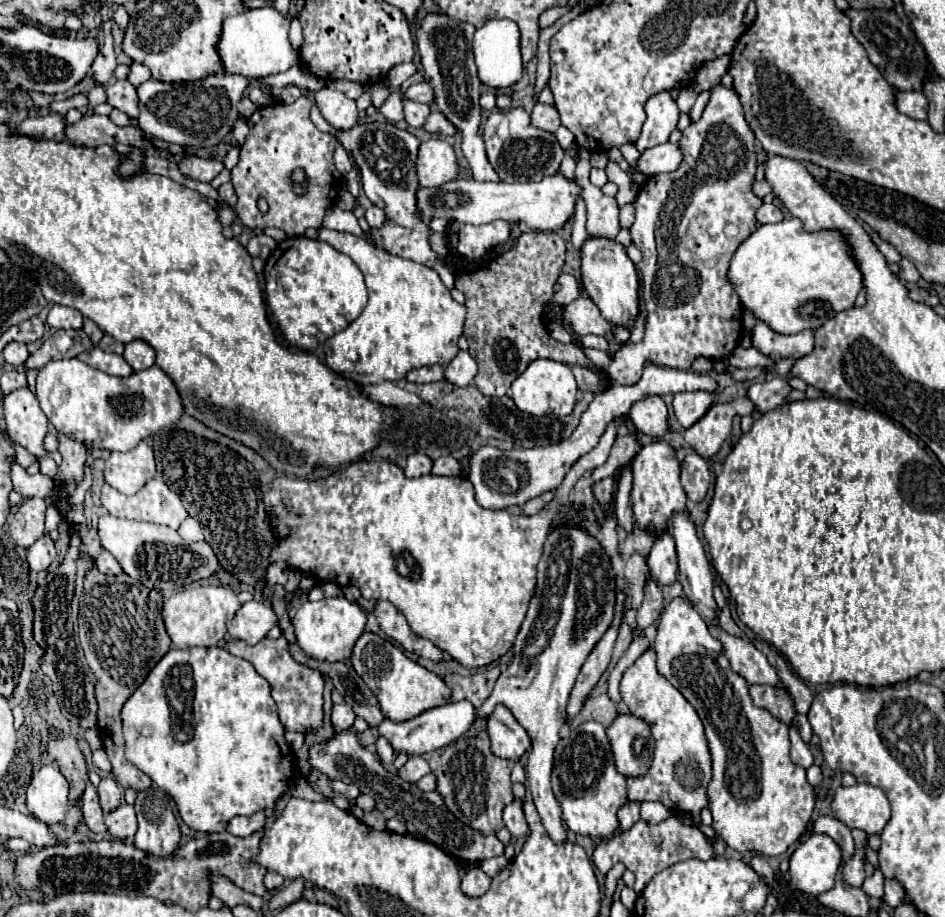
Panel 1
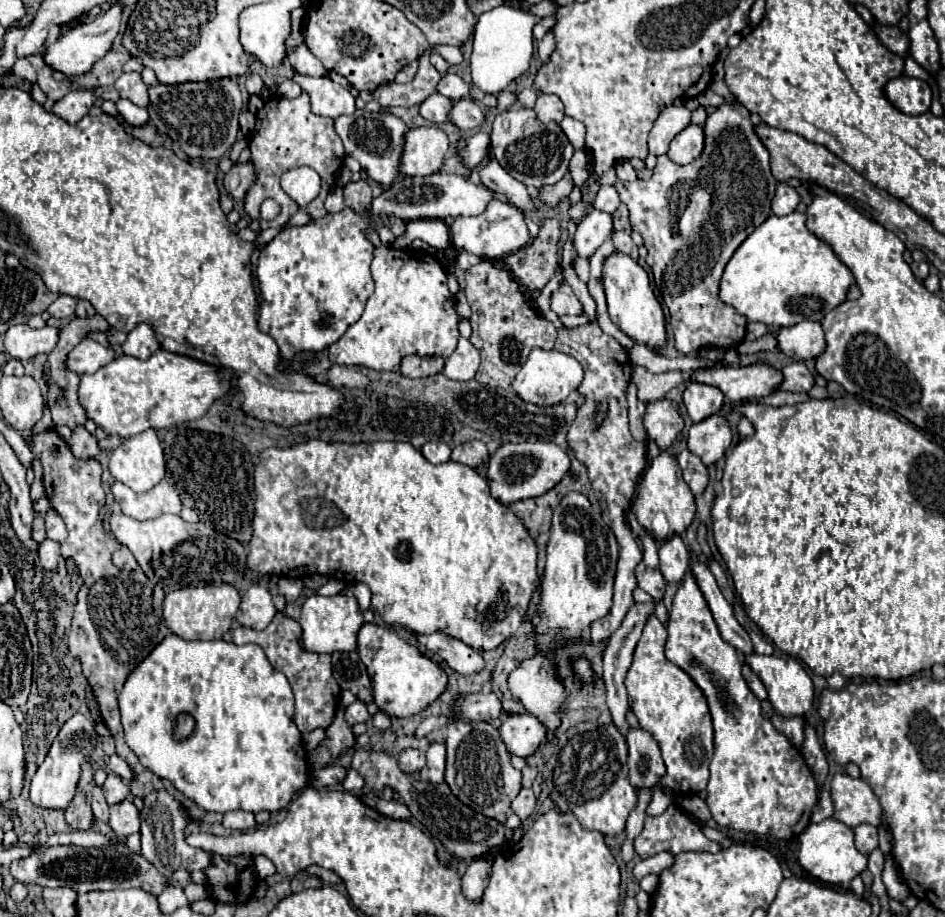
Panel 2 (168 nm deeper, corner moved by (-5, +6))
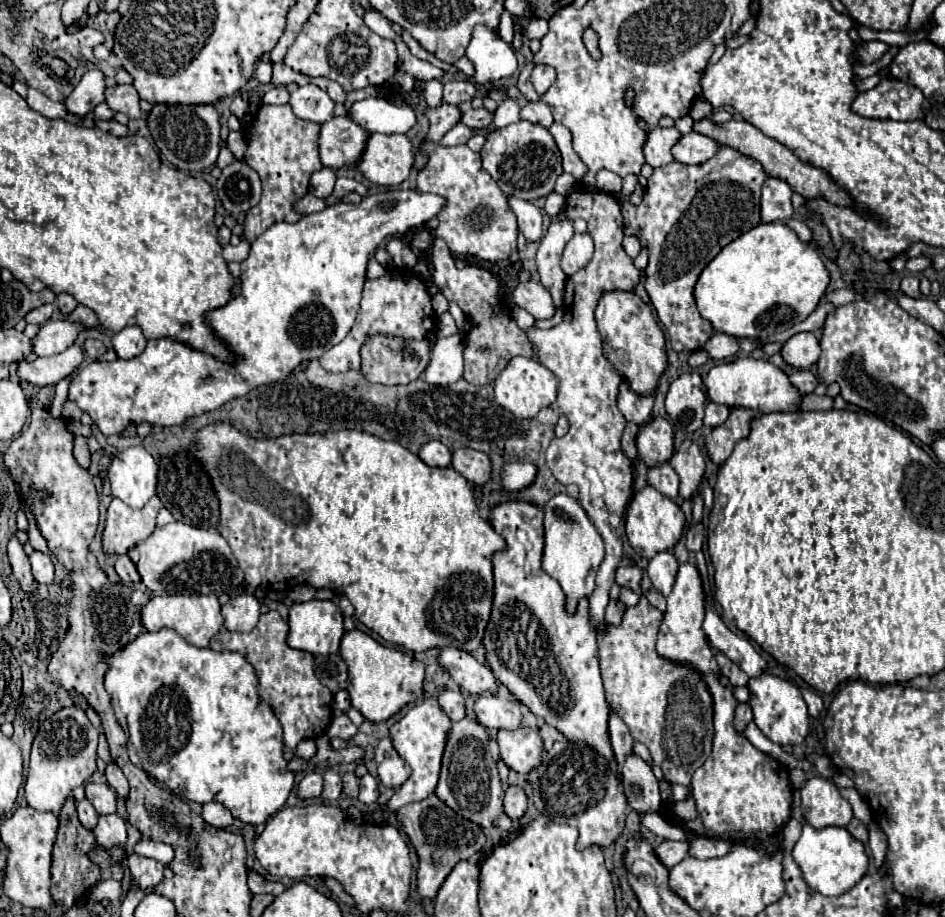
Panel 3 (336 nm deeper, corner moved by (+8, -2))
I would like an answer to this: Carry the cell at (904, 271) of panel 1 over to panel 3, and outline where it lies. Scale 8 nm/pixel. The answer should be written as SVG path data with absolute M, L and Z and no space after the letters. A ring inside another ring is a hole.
M906 276L906 278L902 278L900 288L902 288L902 292L904 292L906 296L910 296L910 298L922 298L920 288L918 288L918 278L916 278L916 276Z

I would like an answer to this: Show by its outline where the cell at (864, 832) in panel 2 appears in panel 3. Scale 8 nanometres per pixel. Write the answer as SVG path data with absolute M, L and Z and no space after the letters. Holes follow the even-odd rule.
M852 818L852 822L846 826L846 830L848 830L854 838L858 838L858 840L862 840L862 842L868 842L868 828L866 828L858 818Z

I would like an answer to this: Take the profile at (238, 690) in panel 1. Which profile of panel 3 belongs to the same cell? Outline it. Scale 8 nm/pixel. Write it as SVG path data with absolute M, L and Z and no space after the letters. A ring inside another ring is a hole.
M162 628L158 632L140 634L140 638L134 638L128 646L116 650L116 654L104 654L104 660L108 660L104 688L112 698L114 714L120 726L128 734L130 760L148 776L166 784L184 800L200 804L212 800L222 802L234 818L254 826L266 822L274 812L278 812L278 808L284 806L294 786L294 774L286 768L288 762L282 756L282 726L272 708L260 702L256 690L258 678L242 654L196 648L174 630ZM170 720L190 720L190 736L186 744L174 744L184 724Z

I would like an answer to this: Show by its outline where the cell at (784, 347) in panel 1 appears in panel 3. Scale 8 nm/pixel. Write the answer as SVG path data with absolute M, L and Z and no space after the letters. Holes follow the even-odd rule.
M812 332L794 334L780 350L782 358L794 368L810 368L820 358L820 342Z

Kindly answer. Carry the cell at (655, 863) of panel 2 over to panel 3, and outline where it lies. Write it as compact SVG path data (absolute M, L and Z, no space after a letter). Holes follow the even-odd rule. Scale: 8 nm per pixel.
M690 838L680 840L680 842L676 842L676 840L664 840L664 842L660 842L660 846L656 846L656 854L658 854L660 862L662 862L666 868L672 868L672 866L676 866L680 860L684 860L686 856L690 856L690 854L688 854L690 842L692 842Z

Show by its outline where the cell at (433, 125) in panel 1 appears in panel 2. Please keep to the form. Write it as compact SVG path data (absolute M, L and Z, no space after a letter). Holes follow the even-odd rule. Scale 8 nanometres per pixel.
M465 96L457 102L453 102L453 110L449 110L449 122L459 126L461 130L471 130L477 128L483 122L483 112L475 106L471 96Z

